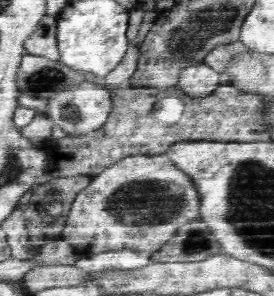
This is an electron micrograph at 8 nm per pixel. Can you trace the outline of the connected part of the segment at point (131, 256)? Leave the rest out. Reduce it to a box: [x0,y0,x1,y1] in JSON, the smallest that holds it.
[75,248,152,270]

